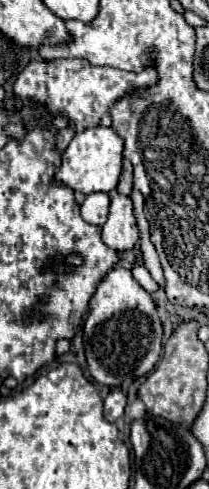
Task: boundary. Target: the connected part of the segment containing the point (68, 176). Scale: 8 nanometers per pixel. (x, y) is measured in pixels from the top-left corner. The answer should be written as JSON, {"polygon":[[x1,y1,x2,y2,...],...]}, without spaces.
{"polygon":[[105,126,87,128,85,132,79,132,77,136,73,136,67,150,63,152,63,162,61,162,61,168,57,170,57,180,83,194,111,192,119,182,121,166,123,166,121,136,113,128,105,128]]}

